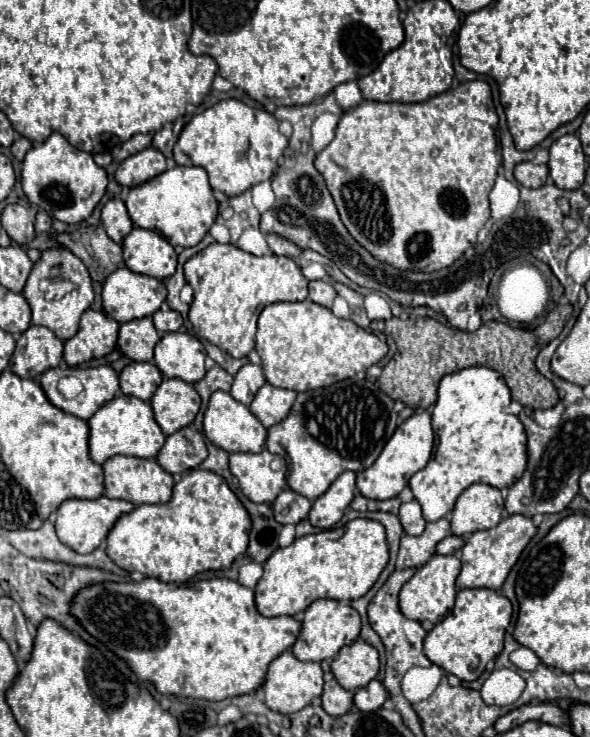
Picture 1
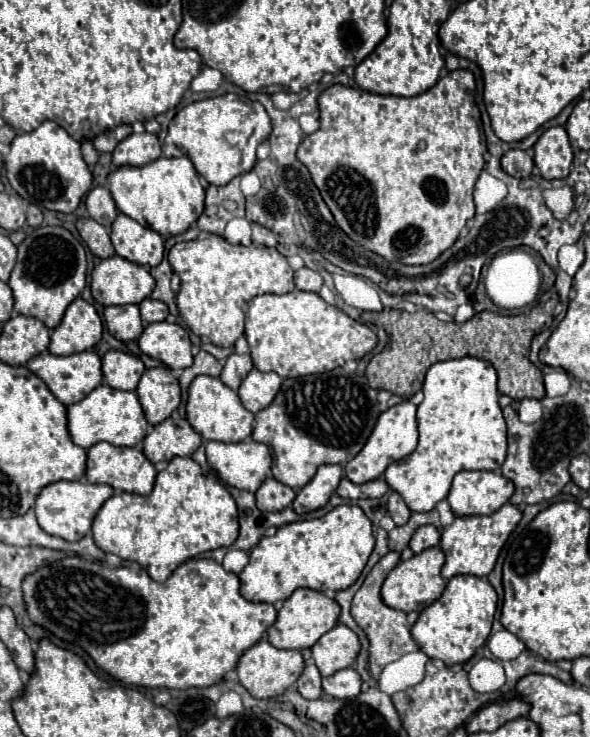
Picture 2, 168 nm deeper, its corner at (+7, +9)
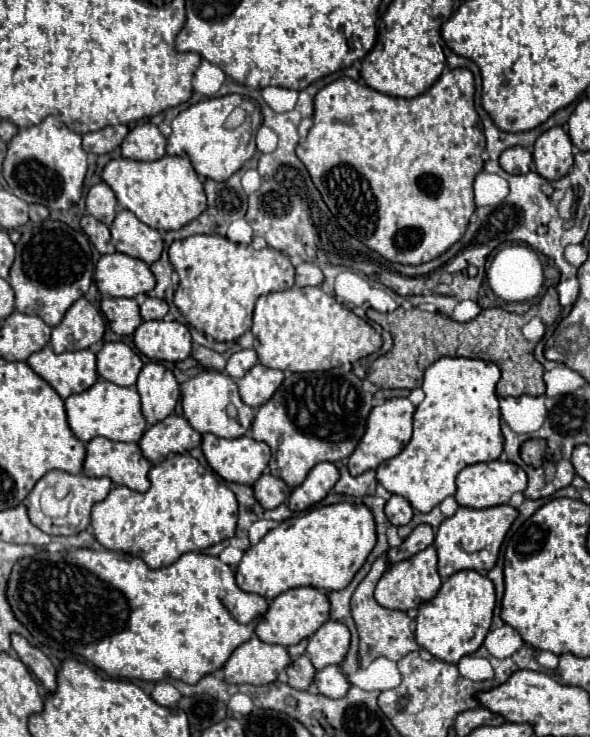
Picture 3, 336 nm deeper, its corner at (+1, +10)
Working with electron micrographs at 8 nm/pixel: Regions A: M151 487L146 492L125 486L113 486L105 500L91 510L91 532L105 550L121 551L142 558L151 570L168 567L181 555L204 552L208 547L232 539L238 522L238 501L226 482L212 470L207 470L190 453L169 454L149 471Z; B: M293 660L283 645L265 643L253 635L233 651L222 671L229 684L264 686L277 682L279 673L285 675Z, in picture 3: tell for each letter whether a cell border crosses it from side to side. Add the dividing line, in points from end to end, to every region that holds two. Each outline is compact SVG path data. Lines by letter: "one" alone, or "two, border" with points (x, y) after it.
A: one
B: one

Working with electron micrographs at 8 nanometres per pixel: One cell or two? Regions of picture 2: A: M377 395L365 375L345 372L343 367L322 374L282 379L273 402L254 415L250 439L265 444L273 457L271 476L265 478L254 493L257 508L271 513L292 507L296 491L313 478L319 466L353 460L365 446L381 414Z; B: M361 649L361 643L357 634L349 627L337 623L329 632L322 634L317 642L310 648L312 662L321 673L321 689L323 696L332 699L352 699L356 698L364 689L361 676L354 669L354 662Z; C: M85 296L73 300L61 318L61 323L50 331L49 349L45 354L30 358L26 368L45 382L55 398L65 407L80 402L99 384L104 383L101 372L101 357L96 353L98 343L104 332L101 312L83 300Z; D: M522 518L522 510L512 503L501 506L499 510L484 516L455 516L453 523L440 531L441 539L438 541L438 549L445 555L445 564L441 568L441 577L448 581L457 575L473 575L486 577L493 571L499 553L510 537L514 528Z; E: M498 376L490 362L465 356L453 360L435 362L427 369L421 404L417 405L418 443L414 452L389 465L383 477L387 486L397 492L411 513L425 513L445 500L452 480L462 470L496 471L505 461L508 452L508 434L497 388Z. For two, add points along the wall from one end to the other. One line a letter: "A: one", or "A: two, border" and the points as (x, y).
A: two, border (271, 476), (284, 483), (296, 490)
B: two, border (353, 667), (345, 667), (322, 677)
C: two, border (94, 350), (86, 349), (66, 355), (56, 355), (47, 351)
D: one
E: one

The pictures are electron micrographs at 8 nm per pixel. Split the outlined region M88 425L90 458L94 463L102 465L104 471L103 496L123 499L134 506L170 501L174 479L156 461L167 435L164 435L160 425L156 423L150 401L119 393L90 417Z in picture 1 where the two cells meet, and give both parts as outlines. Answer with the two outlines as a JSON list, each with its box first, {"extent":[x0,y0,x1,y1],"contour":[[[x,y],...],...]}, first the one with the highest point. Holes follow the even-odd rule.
[{"extent":[89,394,166,465],"contour":[[[117,394],[115,399],[100,407],[90,420],[89,453],[94,463],[103,465],[116,455],[153,459],[164,446],[166,436],[154,417],[151,402],[130,395]]]},{"extent":[103,455,174,506],"contour":[[[116,455],[103,463],[104,494],[110,499],[123,499],[134,506],[143,504],[168,503],[173,495],[174,479],[172,474],[164,471],[156,458],[143,459],[127,455]]]}]

